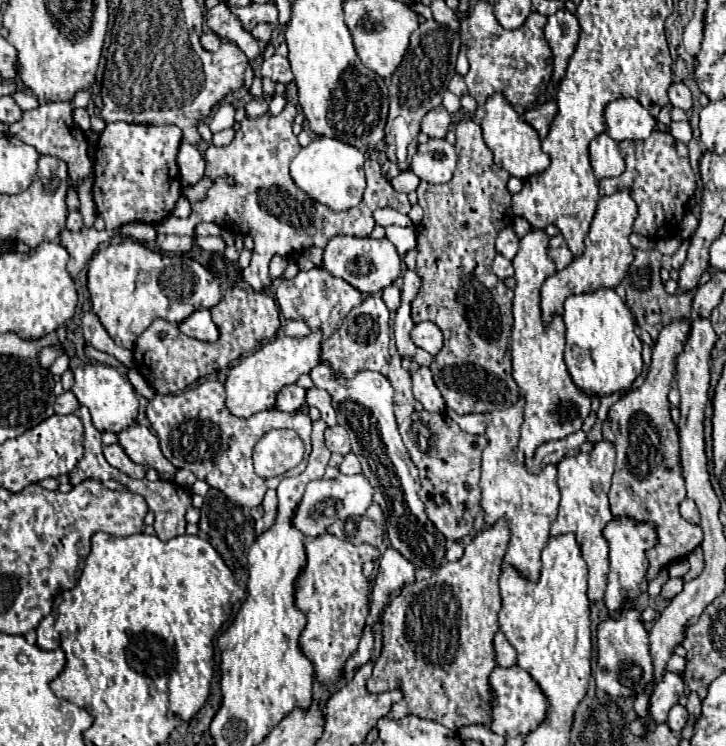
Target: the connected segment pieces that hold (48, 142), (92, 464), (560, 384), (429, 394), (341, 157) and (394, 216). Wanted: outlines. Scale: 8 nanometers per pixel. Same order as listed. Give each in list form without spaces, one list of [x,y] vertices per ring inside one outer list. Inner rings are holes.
[[[44,103],[44,105],[38,105],[36,109],[24,111],[22,119],[10,125],[10,135],[18,137],[26,145],[32,145],[40,155],[56,155],[62,161],[66,161],[68,173],[80,185],[80,181],[92,171],[92,161],[88,159],[86,135],[80,127],[74,125],[72,111],[74,111],[72,103]]]
[[[78,407],[76,415],[84,423],[84,457],[74,467],[74,471],[68,473],[68,479],[72,485],[78,485],[84,479],[96,479],[96,481],[108,481],[114,479],[118,481],[120,471],[114,469],[102,455],[102,441],[100,441],[100,431],[92,425],[90,413],[86,407]]]
[[[530,229],[520,239],[520,249],[512,259],[516,269],[516,289],[514,289],[514,325],[512,325],[512,377],[526,397],[524,421],[520,427],[518,449],[526,457],[532,457],[536,447],[552,441],[564,439],[566,435],[578,431],[584,419],[590,415],[590,395],[582,395],[580,387],[574,387],[570,373],[564,363],[564,323],[558,313],[552,315],[550,325],[544,325],[540,311],[540,287],[548,275],[556,271],[554,261],[548,255],[550,235],[544,229]]]
[[[418,367],[412,373],[412,393],[422,403],[422,407],[426,411],[442,413],[444,407],[446,407],[440,391],[434,385],[434,379],[432,379],[432,373],[430,373],[428,367]]]
[[[318,135],[308,147],[304,147],[292,161],[290,175],[294,183],[308,193],[314,201],[328,205],[334,211],[346,211],[362,201],[366,181],[364,181],[364,151],[358,147],[342,143],[338,139]]]
[[[378,209],[374,211],[374,221],[380,227],[388,227],[388,225],[400,225],[400,227],[412,227],[412,221],[408,215],[402,215],[394,209]]]

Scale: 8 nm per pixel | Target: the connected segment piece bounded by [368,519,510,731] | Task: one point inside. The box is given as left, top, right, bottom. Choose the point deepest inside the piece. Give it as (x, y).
(437, 634)

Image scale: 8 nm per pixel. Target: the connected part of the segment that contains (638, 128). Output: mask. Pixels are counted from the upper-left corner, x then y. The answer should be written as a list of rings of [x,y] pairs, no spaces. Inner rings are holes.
[[[616,99],[606,105],[604,115],[606,133],[614,141],[646,139],[656,127],[656,119],[636,99]]]

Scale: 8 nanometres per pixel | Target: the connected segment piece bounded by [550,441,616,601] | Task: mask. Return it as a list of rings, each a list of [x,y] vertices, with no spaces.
[[[598,441],[592,445],[590,453],[578,451],[576,455],[566,455],[558,463],[558,487],[560,487],[560,509],[558,517],[550,527],[550,535],[574,533],[582,555],[588,563],[588,597],[590,601],[598,601],[604,597],[606,575],[608,575],[608,543],[602,535],[606,523],[610,523],[610,507],[608,507],[608,491],[614,473],[614,445],[610,441]]]

